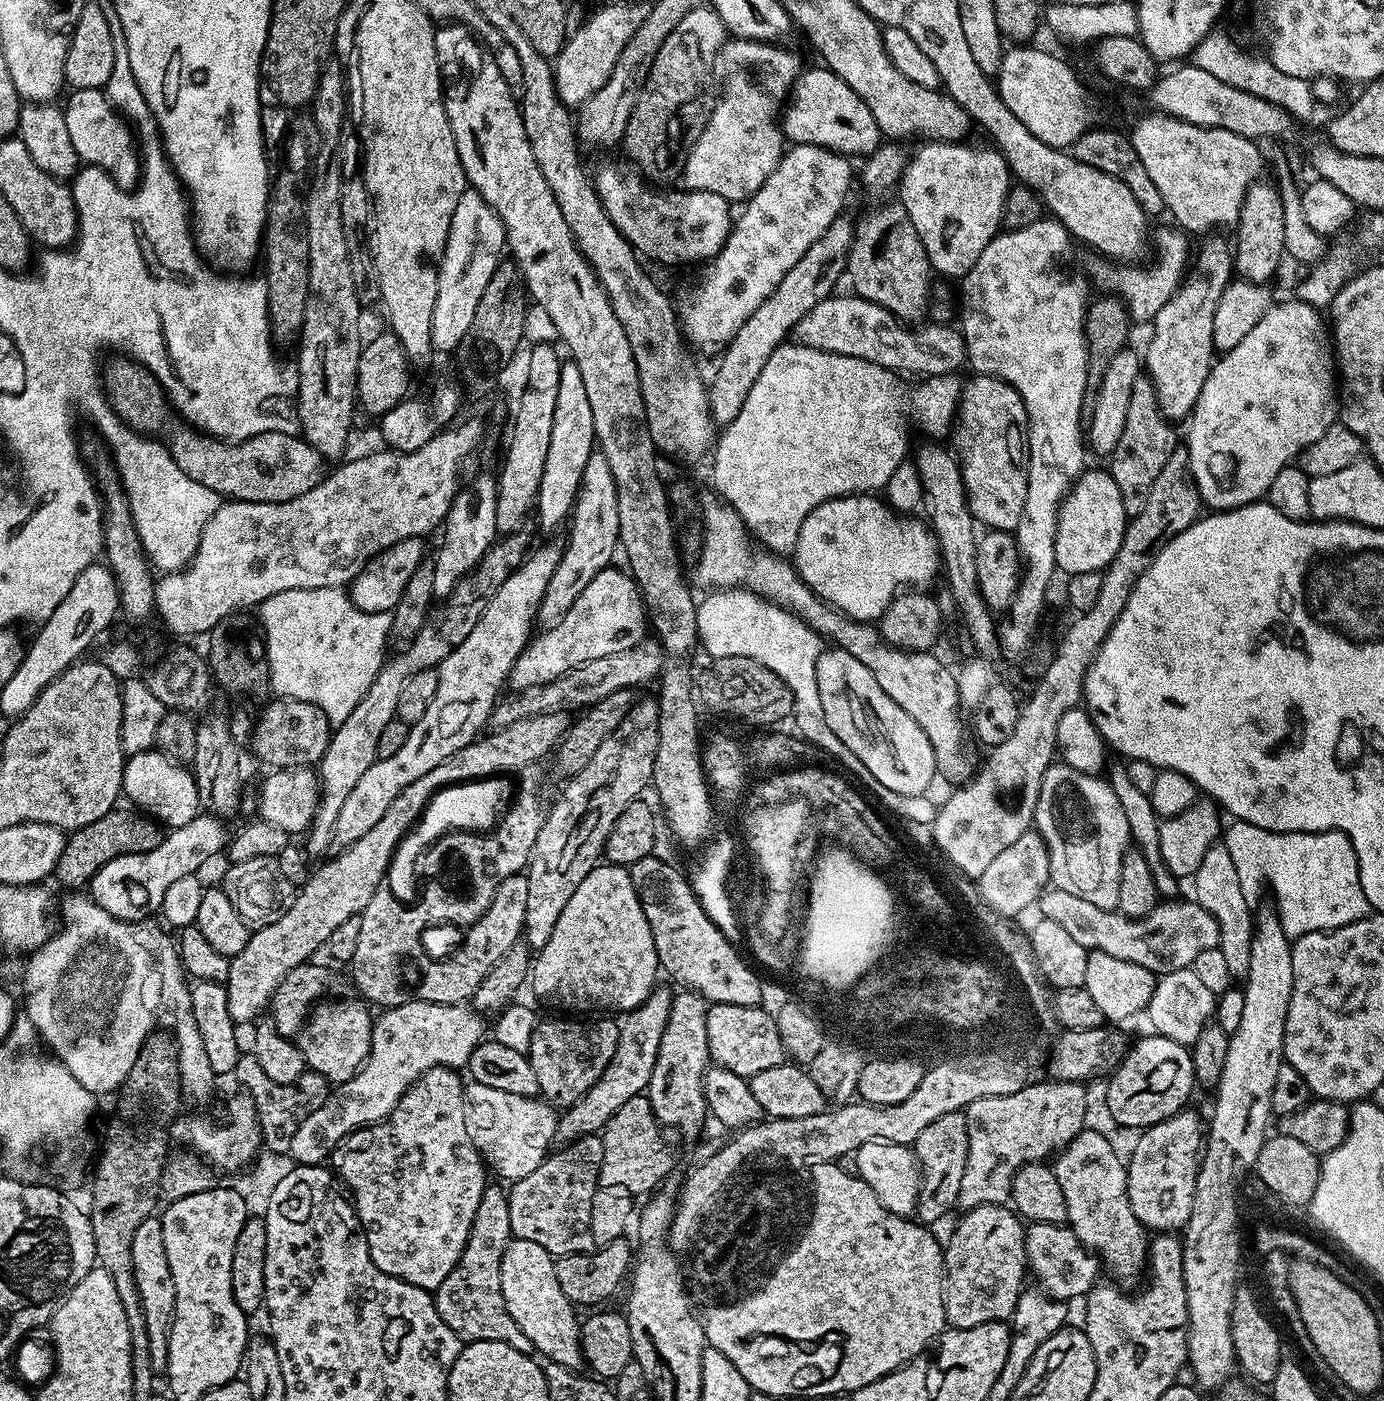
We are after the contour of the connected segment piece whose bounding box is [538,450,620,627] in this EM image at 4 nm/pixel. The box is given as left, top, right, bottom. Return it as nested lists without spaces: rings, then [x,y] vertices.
[[[599,450],[592,451],[590,459],[586,461],[586,470],[582,470],[582,482],[576,495],[576,505],[572,507],[567,532],[568,542],[563,543],[560,561],[550,576],[546,594],[540,603],[538,620],[543,627],[558,623],[562,614],[574,606],[578,594],[590,586],[590,581],[609,568],[613,563],[612,555],[618,552],[618,490],[614,486],[614,474],[610,474],[610,465]]]

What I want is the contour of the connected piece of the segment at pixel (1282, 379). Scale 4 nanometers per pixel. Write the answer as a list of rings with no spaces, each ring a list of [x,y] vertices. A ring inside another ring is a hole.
[[[1290,298],[1285,304],[1273,303],[1267,314],[1260,319],[1258,326],[1234,346],[1234,350],[1223,353],[1213,363],[1210,374],[1206,378],[1206,386],[1202,386],[1202,394],[1198,394],[1198,402],[1194,406],[1192,415],[1186,421],[1188,427],[1188,441],[1186,447],[1190,458],[1190,470],[1194,474],[1194,482],[1200,491],[1201,501],[1209,504],[1212,510],[1227,510],[1229,508],[1245,508],[1248,504],[1255,504],[1263,501],[1270,490],[1270,482],[1274,482],[1278,470],[1282,470],[1287,464],[1293,463],[1299,457],[1302,450],[1306,450],[1326,430],[1330,430],[1332,424],[1338,420],[1338,361],[1334,355],[1334,341],[1330,335],[1329,325],[1322,317],[1321,309],[1312,307],[1306,301],[1297,298]]]

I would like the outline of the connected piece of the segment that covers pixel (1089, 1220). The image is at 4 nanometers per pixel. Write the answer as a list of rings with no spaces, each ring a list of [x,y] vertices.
[[[1079,1132],[1055,1157],[1054,1171],[1066,1198],[1066,1224],[1088,1251],[1097,1253],[1105,1273],[1113,1281],[1132,1286],[1148,1267],[1150,1236],[1130,1210],[1128,1170],[1112,1144],[1100,1132]]]

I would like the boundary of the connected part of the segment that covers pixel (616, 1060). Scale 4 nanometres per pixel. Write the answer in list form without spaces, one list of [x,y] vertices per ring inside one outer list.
[[[663,986],[653,988],[651,994],[640,1007],[627,1013],[619,1021],[620,1033],[614,1046],[614,1058],[610,1058],[610,1066],[586,1090],[586,1094],[570,1107],[563,1109],[556,1128],[555,1139],[560,1142],[571,1142],[580,1136],[599,1133],[604,1123],[621,1108],[630,1098],[641,1095],[650,1082],[650,1074],[654,1074],[654,1062],[658,1058],[658,1046],[662,1046],[662,1030],[666,1030],[666,1018],[670,1018],[670,1006],[673,993],[667,992]]]

